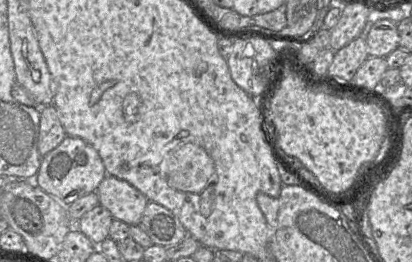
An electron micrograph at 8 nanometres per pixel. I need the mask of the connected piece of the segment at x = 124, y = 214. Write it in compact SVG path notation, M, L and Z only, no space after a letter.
M106 175L97 187L96 193L98 195L99 204L105 207L114 219L121 220L129 226L140 224L143 212L149 200L127 181Z

